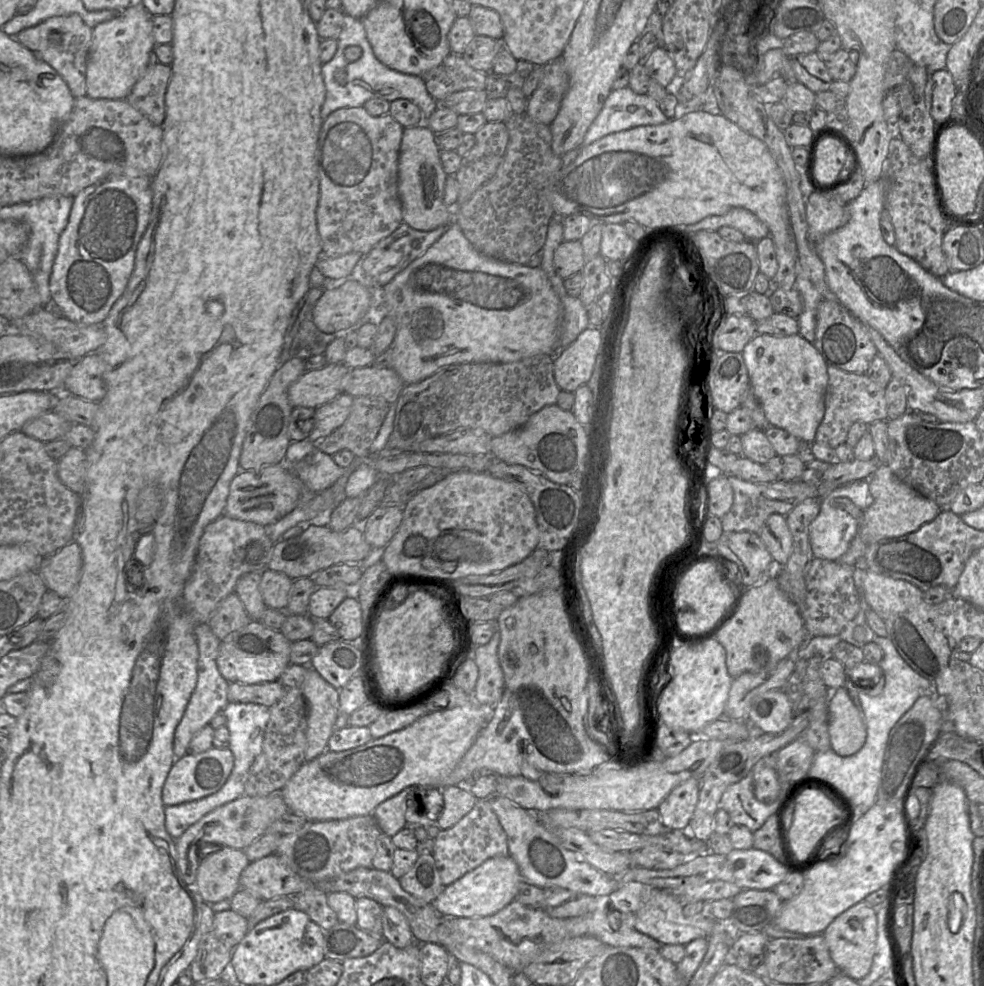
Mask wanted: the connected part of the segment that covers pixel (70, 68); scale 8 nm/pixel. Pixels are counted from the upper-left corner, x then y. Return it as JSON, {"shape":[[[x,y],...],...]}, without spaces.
{"shape":[[[78,14],[55,16],[20,31],[14,38],[54,68],[74,97],[86,95],[86,68],[93,29]]]}

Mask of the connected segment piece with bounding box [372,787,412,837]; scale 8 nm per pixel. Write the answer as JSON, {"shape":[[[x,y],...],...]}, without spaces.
{"shape":[[[412,787],[403,789],[373,810],[372,816],[383,834],[392,837],[406,827],[406,800],[411,790]]]}

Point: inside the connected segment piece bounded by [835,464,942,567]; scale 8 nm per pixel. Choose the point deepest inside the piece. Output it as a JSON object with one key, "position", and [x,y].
{"position":[898,509]}

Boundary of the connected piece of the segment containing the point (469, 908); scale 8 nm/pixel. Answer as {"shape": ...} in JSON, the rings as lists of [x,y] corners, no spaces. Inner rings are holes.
{"shape":[[[510,855],[495,856],[445,887],[432,904],[444,916],[463,918],[490,916],[515,900],[521,882],[522,876],[514,859]]]}

